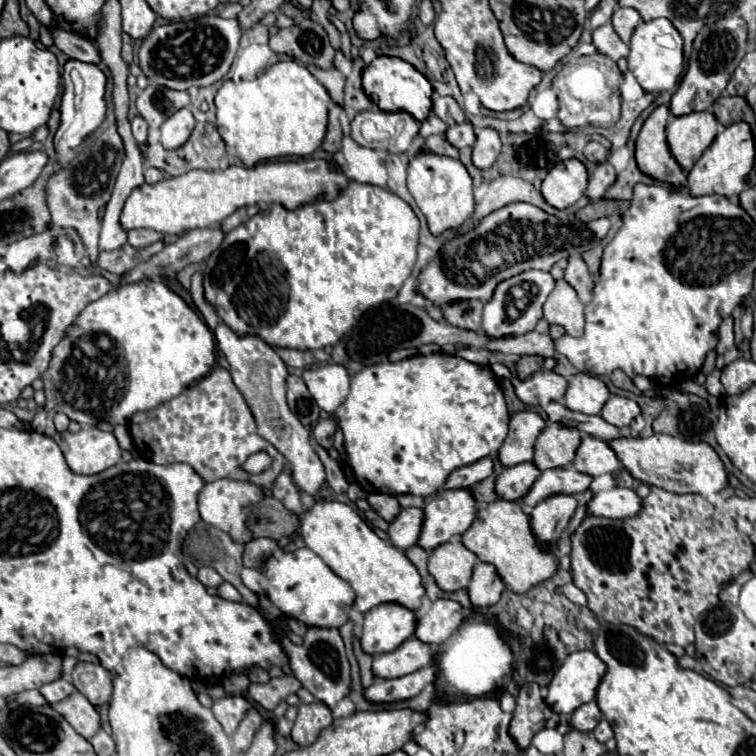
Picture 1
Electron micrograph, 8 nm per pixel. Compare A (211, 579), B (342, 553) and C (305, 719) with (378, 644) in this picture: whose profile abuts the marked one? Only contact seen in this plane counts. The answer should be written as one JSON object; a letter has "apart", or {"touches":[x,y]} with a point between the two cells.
{"A":"apart","B":{"touches":[394,603]},"C":"apart"}

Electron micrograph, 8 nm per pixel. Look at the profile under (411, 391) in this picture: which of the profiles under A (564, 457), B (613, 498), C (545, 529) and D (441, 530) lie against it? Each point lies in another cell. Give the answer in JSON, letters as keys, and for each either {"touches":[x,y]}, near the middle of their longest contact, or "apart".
{"A":"apart","B":"apart","C":"apart","D":{"touches":[435,493]}}

